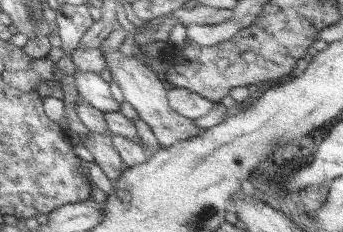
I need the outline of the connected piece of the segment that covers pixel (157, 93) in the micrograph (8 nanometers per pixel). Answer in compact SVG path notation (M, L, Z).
M118 51L106 55L104 59L106 59L106 67L108 67L108 71L110 71L112 81L114 81L114 83L120 87L120 91L122 91L124 101L130 103L130 107L136 111L138 119L142 119L142 121L150 127L150 131L152 131L154 139L158 141L158 147L160 147L160 149L168 149L168 147L178 145L178 143L182 143L182 141L200 137L200 133L202 133L204 129L200 129L194 121L190 121L190 119L186 119L186 117L182 117L180 113L176 113L176 111L170 109L168 97L166 97L166 89L162 87L158 75L146 67L146 63L136 61L134 57L122 57Z

